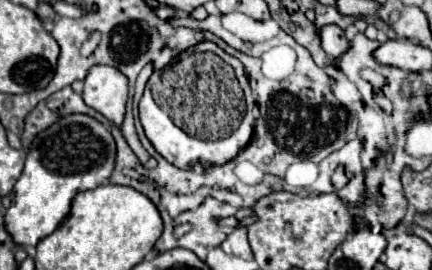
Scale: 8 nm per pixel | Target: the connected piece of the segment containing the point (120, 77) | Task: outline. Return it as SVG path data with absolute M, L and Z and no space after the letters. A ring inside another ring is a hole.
M92 66L84 78L82 98L88 106L120 126L128 98L128 78L112 66Z

